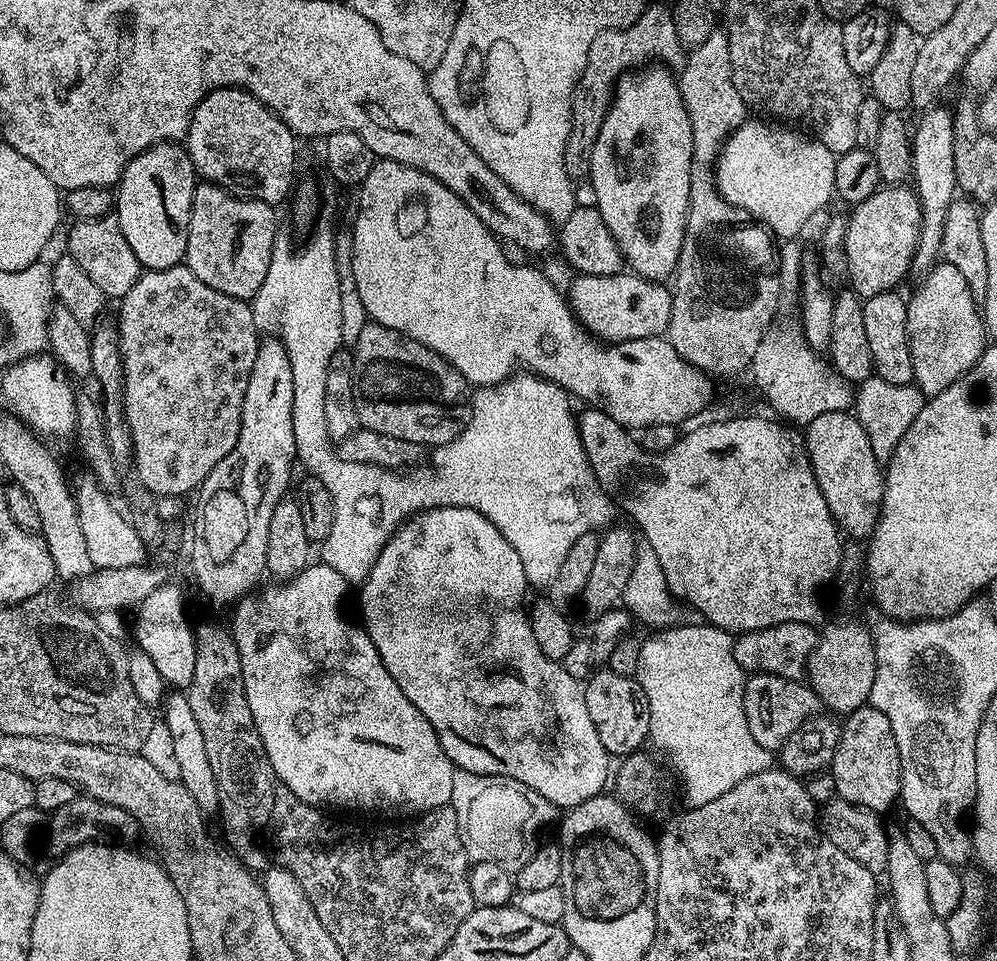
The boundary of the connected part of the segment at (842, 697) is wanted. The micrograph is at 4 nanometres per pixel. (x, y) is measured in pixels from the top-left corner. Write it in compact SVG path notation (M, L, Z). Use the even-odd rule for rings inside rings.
M848 620L845 624L832 624L828 637L821 639L810 654L806 669L806 683L813 688L821 705L829 713L847 714L865 707L868 695L874 686L876 658L872 654L873 633L864 624Z

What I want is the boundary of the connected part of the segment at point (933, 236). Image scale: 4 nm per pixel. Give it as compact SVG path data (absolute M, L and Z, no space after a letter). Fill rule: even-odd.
M940 104L925 109L916 130L911 135L912 142L912 182L920 199L919 242L912 259L911 269L923 274L939 261L942 238L945 234L946 213L950 202L956 198L956 175L954 174L954 148L956 123L953 113ZM915 182L915 183L914 183Z

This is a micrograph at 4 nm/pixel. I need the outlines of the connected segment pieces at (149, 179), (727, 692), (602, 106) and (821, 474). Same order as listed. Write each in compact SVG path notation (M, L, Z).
M179 143L153 144L142 154L129 159L114 192L114 215L122 226L122 234L126 234L126 242L130 242L130 250L134 250L134 258L138 258L141 269L149 272L166 270L184 260L192 199L197 183L196 167L188 156L188 149Z
M705 622L702 624L679 624L676 628L653 631L651 635L652 637L648 641L645 639L640 645L638 670L635 678L642 686L642 690L646 690L646 702L650 702L650 730L648 734L651 743L656 743L668 755L669 762L676 767L676 772L680 775L680 784L684 787L685 805L688 808L706 806L706 802L711 802L712 799L718 798L721 794L726 794L726 790L731 790L734 786L738 786L738 782L742 782L742 778L746 778L750 774L758 774L762 770L773 767L773 753L767 748L758 746L758 742L754 742L754 734L750 734L750 726L746 722L746 710L744 709L746 673L742 666L738 666L738 662L734 658L733 633L721 628L715 628L714 625Z
M653 3L636 21L625 28L608 28L600 32L590 45L590 58L586 58L586 70L576 84L572 95L572 129L566 146L564 165L569 176L584 178L592 166L592 147L600 133L602 122L612 106L614 93L621 76L647 65L659 62L672 70L684 67L686 49L678 38L671 7Z
M851 411L818 414L818 418L806 425L802 435L818 490L822 490L822 498L826 498L826 506L830 508L837 525L847 535L848 532L852 535L849 537L871 537L872 531L876 529L876 520L880 517L884 473L882 461L874 454L874 450L870 450L870 438L866 438L862 422L858 422Z

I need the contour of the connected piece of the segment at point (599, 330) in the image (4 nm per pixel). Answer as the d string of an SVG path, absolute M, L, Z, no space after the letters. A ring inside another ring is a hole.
M635 274L615 276L575 277L566 299L573 316L584 326L584 331L608 344L621 344L623 340L637 340L651 336L664 336L672 313L672 293L663 283L646 280Z

